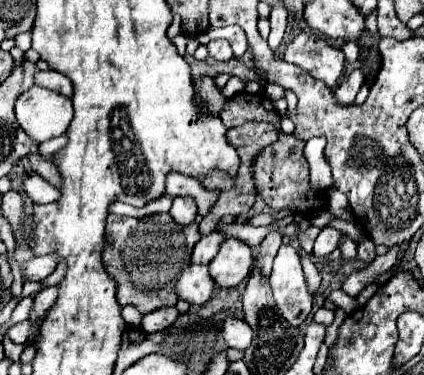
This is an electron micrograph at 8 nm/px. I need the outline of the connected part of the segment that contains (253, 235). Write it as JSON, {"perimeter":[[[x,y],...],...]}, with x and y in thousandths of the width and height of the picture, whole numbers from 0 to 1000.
{"perimeter":[[[679,573],[653,595],[637,597],[632,603],[592,603],[592,597],[564,597],[564,592],[545,592],[545,597],[531,597],[521,587],[512,587],[512,603],[507,613],[531,624],[535,635],[559,635],[568,645],[578,645],[583,656],[601,661],[630,624],[639,616],[658,616],[677,600],[691,592],[691,573]]]}

